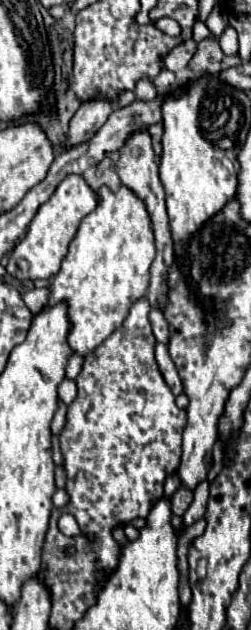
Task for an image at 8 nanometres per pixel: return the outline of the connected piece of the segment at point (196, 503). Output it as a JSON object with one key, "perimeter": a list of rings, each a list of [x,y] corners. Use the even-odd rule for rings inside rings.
{"perimeter":[[[204,480],[194,491],[193,501],[182,516],[184,527],[189,527],[204,516],[209,496],[209,482]]]}

